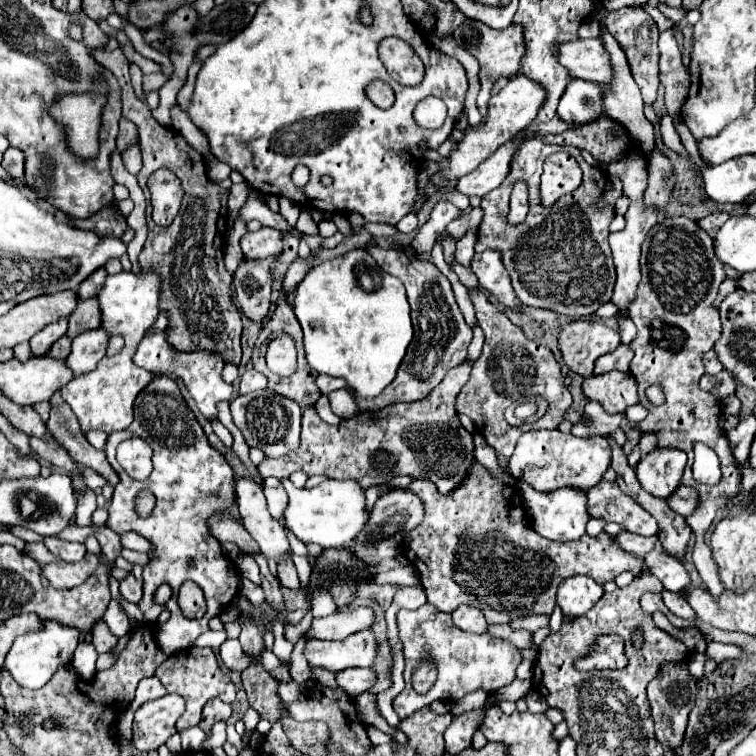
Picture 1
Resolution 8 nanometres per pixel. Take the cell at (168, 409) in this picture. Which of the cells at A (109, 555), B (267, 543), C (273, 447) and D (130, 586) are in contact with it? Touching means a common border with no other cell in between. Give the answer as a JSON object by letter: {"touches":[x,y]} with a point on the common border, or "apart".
{"A":{"touches":[112,529]},"B":{"touches":[236,499]},"C":"apart","D":{"touches":[142,591]}}

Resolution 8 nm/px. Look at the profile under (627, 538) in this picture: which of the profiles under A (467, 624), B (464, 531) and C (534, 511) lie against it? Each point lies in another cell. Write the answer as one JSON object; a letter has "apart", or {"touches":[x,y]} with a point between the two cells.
{"A":"apart","B":{"touches":[625,550]},"C":"apart"}

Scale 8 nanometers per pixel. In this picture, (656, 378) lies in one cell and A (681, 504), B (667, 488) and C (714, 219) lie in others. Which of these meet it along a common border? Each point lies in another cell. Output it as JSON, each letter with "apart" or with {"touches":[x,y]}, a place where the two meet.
{"A":{"touches":[697,497]},"B":{"touches":[684,452]},"C":{"touches":[704,229]}}

